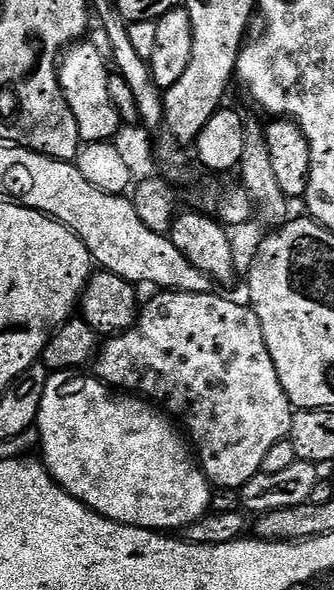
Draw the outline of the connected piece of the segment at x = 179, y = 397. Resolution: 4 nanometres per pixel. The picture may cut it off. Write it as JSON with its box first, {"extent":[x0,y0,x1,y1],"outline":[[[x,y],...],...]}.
{"extent":[95,290,295,490],"outline":[[[161,290],[153,295],[157,296],[151,297],[150,300],[146,299],[142,303],[136,324],[130,326],[126,332],[119,332],[116,336],[108,337],[100,345],[95,357],[95,365],[97,364],[95,375],[102,384],[108,384],[114,390],[128,390],[130,393],[140,394],[142,397],[148,398],[154,405],[164,409],[170,417],[180,421],[192,447],[195,449],[195,455],[201,469],[205,472],[205,477],[209,479],[210,485],[213,488],[236,488],[239,490],[261,471],[263,458],[267,454],[267,450],[271,450],[271,446],[275,446],[275,442],[288,437],[295,411],[292,402],[287,398],[287,394],[279,382],[275,362],[271,362],[271,354],[267,350],[267,342],[263,338],[263,326],[248,303],[236,304],[235,301],[228,300],[225,296],[217,296],[216,291],[174,292],[172,290]]]}

